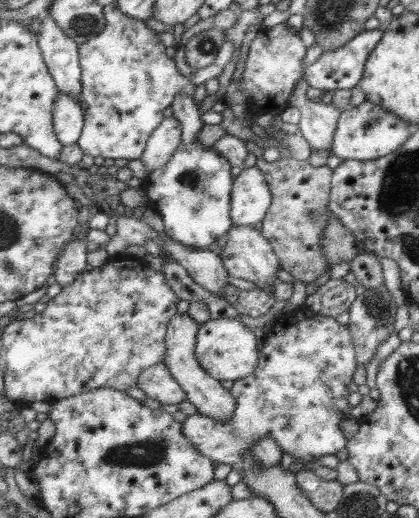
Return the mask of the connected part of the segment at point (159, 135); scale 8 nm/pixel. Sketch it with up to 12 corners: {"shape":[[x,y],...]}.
{"shape":[[161,120],[140,160],[149,173],[177,151],[182,125]]}

